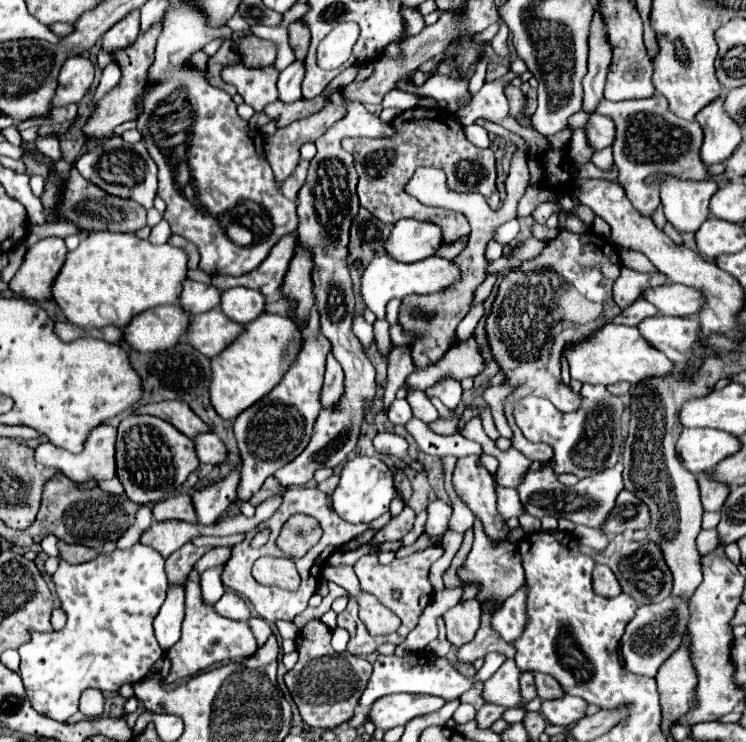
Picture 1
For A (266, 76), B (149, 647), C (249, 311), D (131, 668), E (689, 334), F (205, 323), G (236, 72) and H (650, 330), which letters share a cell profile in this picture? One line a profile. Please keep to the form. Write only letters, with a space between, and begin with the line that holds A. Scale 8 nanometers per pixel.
A G
B D
C
E H
F

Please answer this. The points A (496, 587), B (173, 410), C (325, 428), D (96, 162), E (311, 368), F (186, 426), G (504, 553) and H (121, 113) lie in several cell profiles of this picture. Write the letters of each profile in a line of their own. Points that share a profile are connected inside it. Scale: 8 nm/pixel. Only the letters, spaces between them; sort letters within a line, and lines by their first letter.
A G
B F
C
D
E
H

